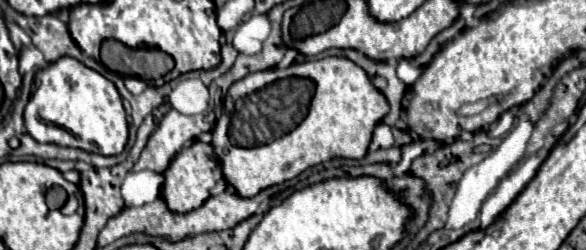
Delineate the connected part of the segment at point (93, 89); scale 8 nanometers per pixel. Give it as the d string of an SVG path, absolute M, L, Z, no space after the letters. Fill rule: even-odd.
M62 56L34 76L32 96L24 110L24 124L28 134L38 142L80 148L102 156L122 154L128 140L126 112L116 86L70 56ZM48 124L66 130L66 134L46 134Z

